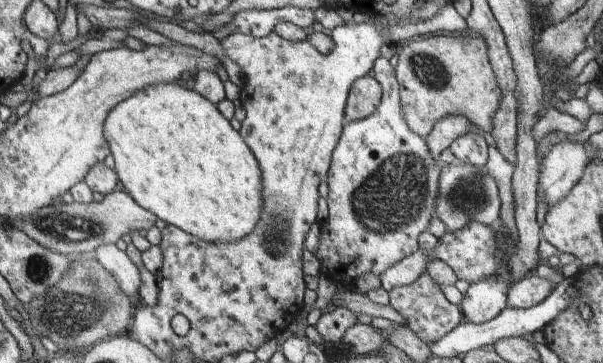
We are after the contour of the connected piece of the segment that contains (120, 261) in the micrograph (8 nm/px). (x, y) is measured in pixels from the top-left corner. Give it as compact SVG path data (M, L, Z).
M108 244L97 247L93 256L102 264L102 267L107 267L107 270L116 276L116 281L120 283L120 287L123 287L124 295L139 307L142 303L140 297L142 281L139 268L127 252L118 249L116 244Z

